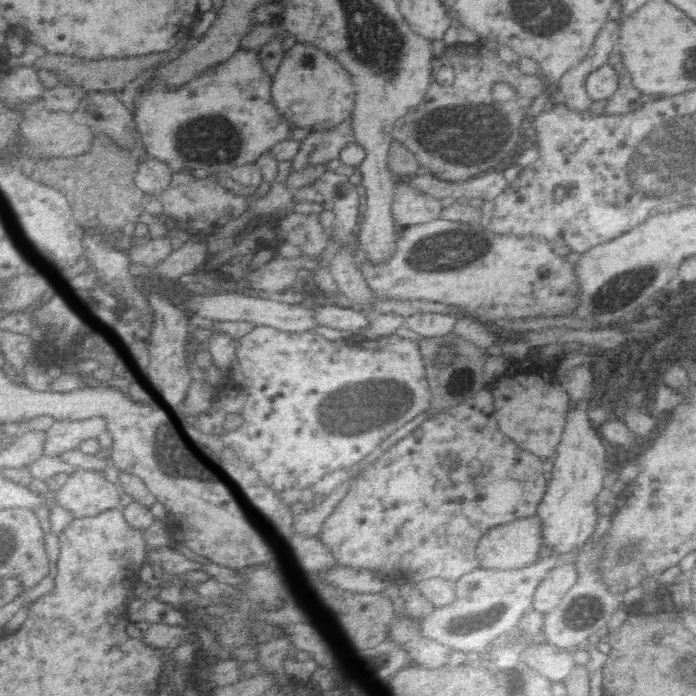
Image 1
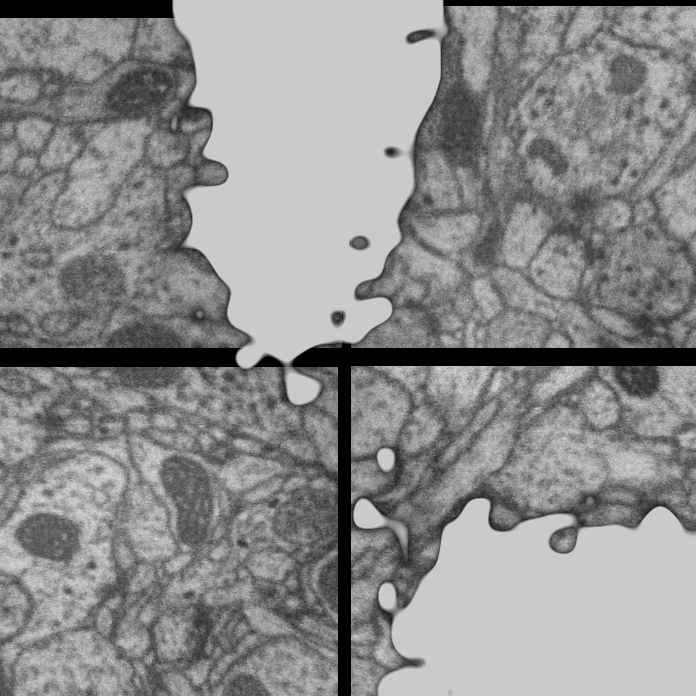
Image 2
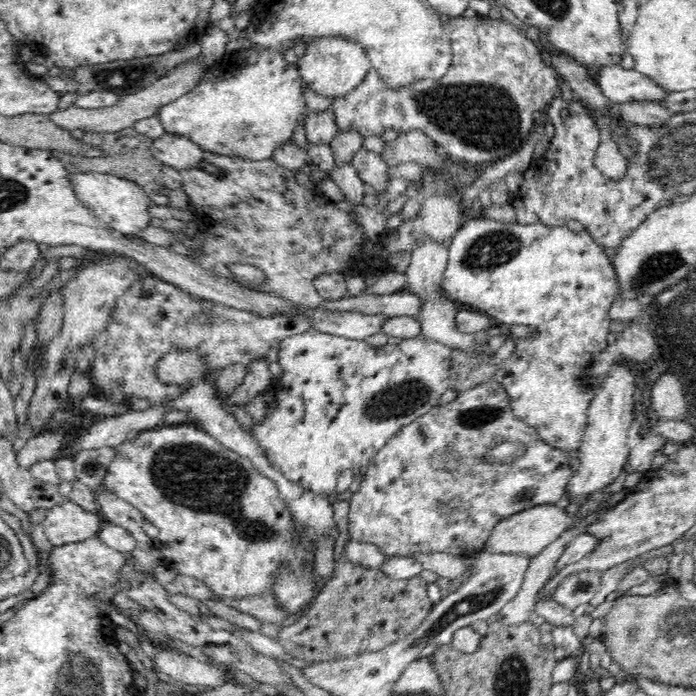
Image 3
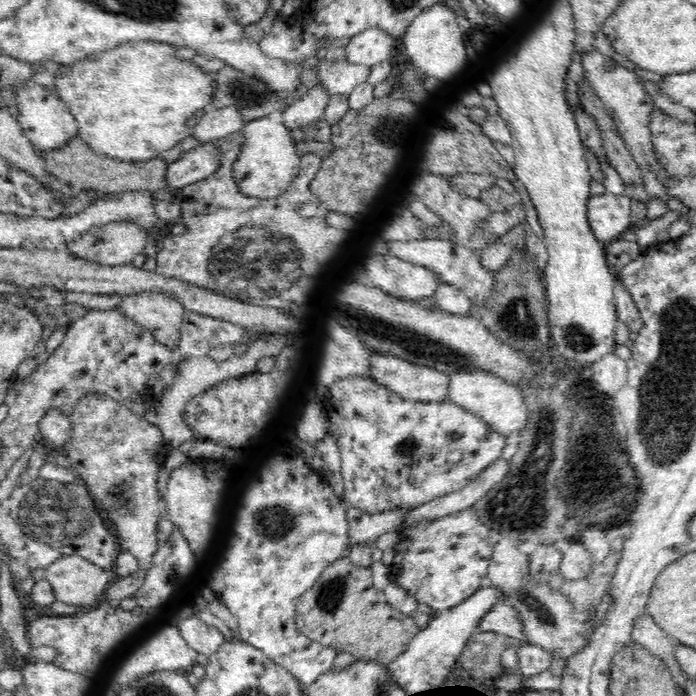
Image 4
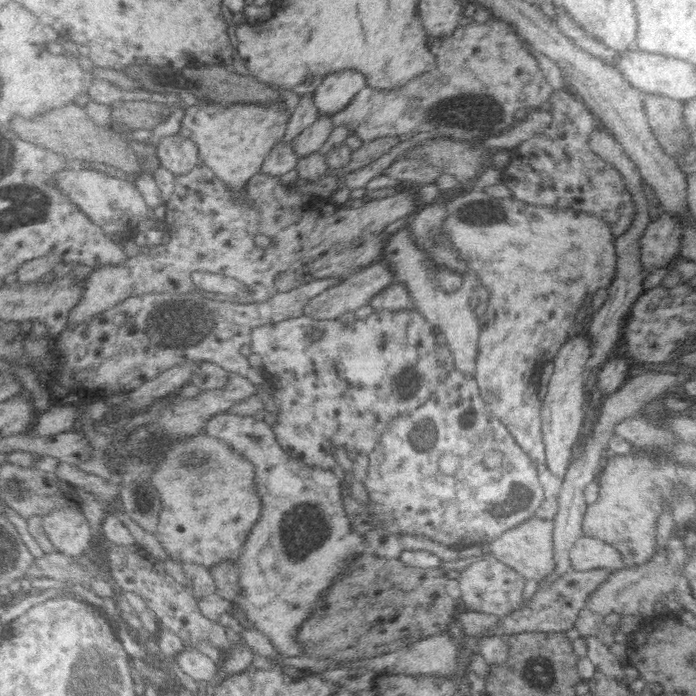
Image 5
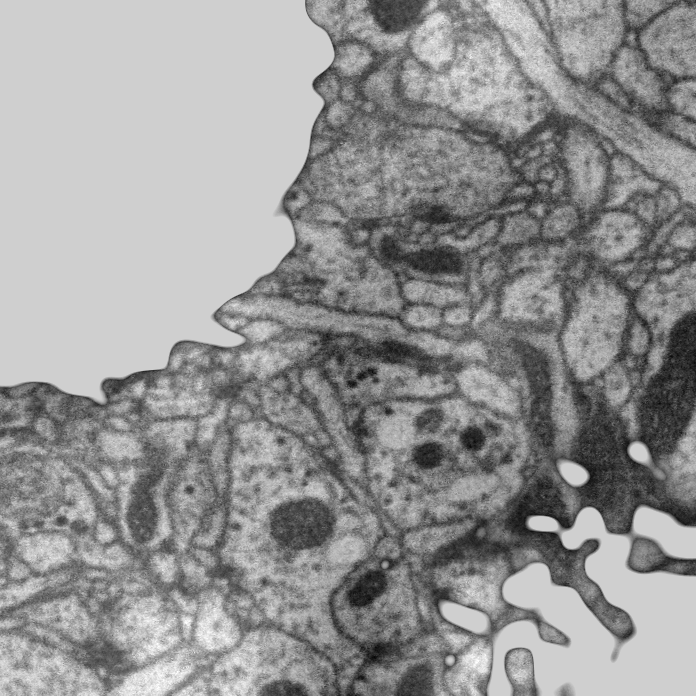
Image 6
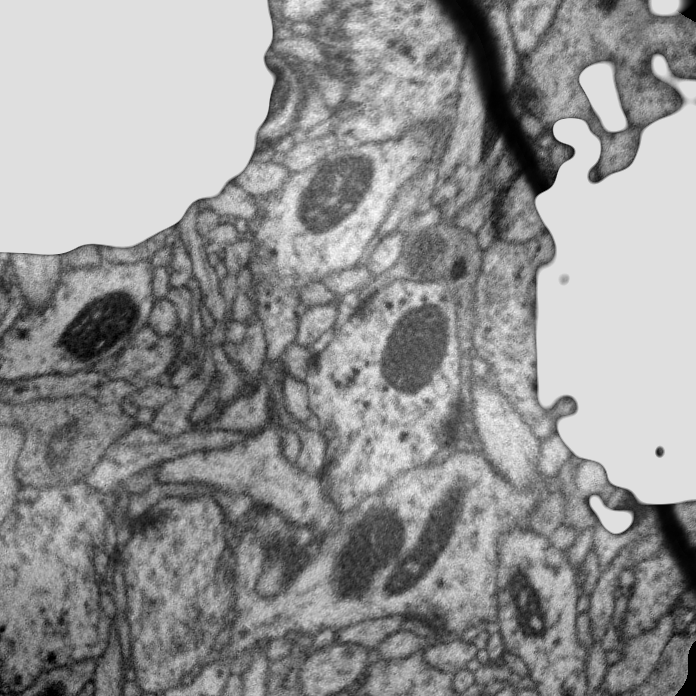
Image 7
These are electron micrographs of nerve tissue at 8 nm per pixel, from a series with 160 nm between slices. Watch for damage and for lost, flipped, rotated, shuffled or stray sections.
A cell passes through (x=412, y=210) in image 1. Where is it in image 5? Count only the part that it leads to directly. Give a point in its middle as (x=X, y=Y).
(x=206, y=231)

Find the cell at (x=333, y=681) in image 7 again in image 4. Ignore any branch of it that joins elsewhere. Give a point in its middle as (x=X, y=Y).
(x=74, y=581)

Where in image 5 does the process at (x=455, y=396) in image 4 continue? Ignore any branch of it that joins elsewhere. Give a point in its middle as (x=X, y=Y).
(x=460, y=328)

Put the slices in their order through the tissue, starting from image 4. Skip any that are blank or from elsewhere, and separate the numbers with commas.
4, 6, 2, 5, 3, 1, 7

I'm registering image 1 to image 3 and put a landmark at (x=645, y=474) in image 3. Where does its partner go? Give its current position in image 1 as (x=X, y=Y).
(x=618, y=490)

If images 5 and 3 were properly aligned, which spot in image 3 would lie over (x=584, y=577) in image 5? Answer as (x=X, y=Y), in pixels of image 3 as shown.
(x=579, y=561)

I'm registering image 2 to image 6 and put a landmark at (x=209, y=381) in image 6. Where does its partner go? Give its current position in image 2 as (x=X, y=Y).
(x=132, y=420)

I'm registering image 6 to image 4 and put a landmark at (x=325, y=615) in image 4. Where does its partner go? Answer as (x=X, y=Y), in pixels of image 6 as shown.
(x=359, y=615)

